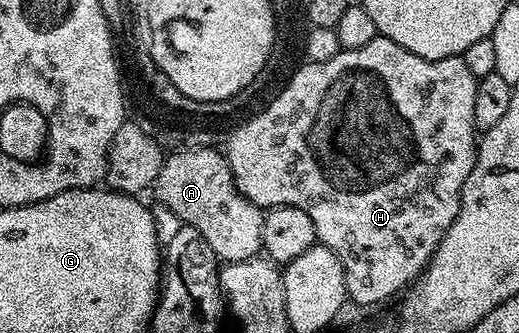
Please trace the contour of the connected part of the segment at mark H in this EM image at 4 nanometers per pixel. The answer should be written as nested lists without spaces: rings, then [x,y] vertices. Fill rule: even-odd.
[[[379,34],[374,42],[366,42],[366,46],[358,46],[358,50],[342,50],[330,58],[330,62],[317,64],[301,63],[301,68],[288,80],[288,85],[269,102],[261,107],[264,115],[264,140],[246,140],[232,146],[232,165],[236,168],[235,179],[238,190],[262,210],[277,208],[285,204],[298,210],[306,210],[310,214],[310,222],[314,222],[314,230],[319,243],[326,245],[340,259],[344,267],[348,300],[356,304],[380,304],[391,296],[397,296],[411,285],[412,281],[428,267],[437,246],[444,235],[450,230],[454,218],[460,209],[460,192],[464,188],[466,178],[470,178],[470,170],[474,170],[476,150],[478,147],[478,129],[474,122],[474,94],[476,93],[477,77],[470,74],[463,56],[451,56],[441,60],[418,58],[418,54],[410,54],[398,42]],[[340,68],[340,102],[324,102],[324,88],[330,78]],[[320,102],[320,114],[324,118],[312,118],[316,106]]]

